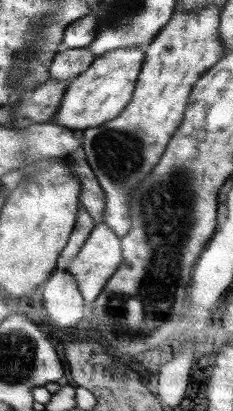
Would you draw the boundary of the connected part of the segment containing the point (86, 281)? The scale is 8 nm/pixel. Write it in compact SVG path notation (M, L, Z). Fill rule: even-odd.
M101 223L91 230L79 253L76 253L75 257L71 259L62 260L61 263L78 283L82 298L85 301L92 302L102 293L107 280L115 273L115 270L123 261L119 237L115 235L115 232L107 224Z

